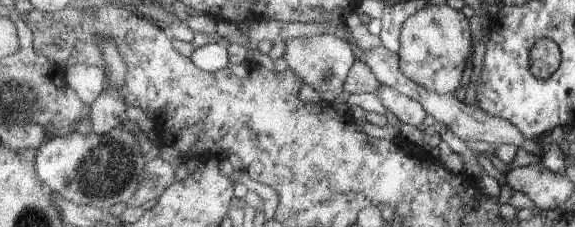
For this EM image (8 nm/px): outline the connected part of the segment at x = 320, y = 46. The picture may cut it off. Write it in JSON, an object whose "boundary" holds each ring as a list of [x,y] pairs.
{"boundary":[[[323,34],[314,38],[288,39],[285,44],[284,57],[289,67],[296,71],[297,75],[305,80],[305,83],[326,97],[331,97],[335,92],[343,94],[343,85],[353,66],[358,62],[351,43],[331,34]]]}

